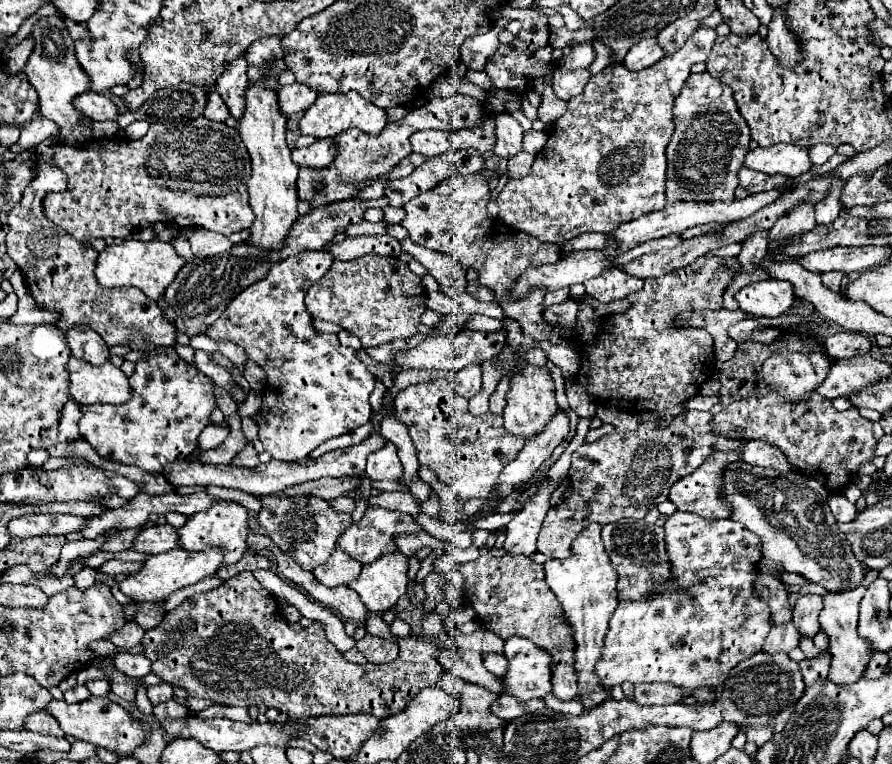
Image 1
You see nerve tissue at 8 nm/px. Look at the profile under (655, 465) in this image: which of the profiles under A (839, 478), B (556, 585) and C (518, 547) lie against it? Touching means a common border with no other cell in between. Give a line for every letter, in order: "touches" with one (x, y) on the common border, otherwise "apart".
A: touches (752, 439)
B: touches (575, 538)
C: touches (540, 528)

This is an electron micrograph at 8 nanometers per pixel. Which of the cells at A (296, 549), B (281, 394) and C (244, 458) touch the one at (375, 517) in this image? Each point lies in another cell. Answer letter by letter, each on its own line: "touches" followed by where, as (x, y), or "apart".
A: touches (343, 532)
B: apart
C: apart

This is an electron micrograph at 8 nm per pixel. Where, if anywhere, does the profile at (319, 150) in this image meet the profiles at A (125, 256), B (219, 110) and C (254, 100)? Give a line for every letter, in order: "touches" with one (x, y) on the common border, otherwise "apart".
A: apart
B: apart
C: touches (293, 159)

